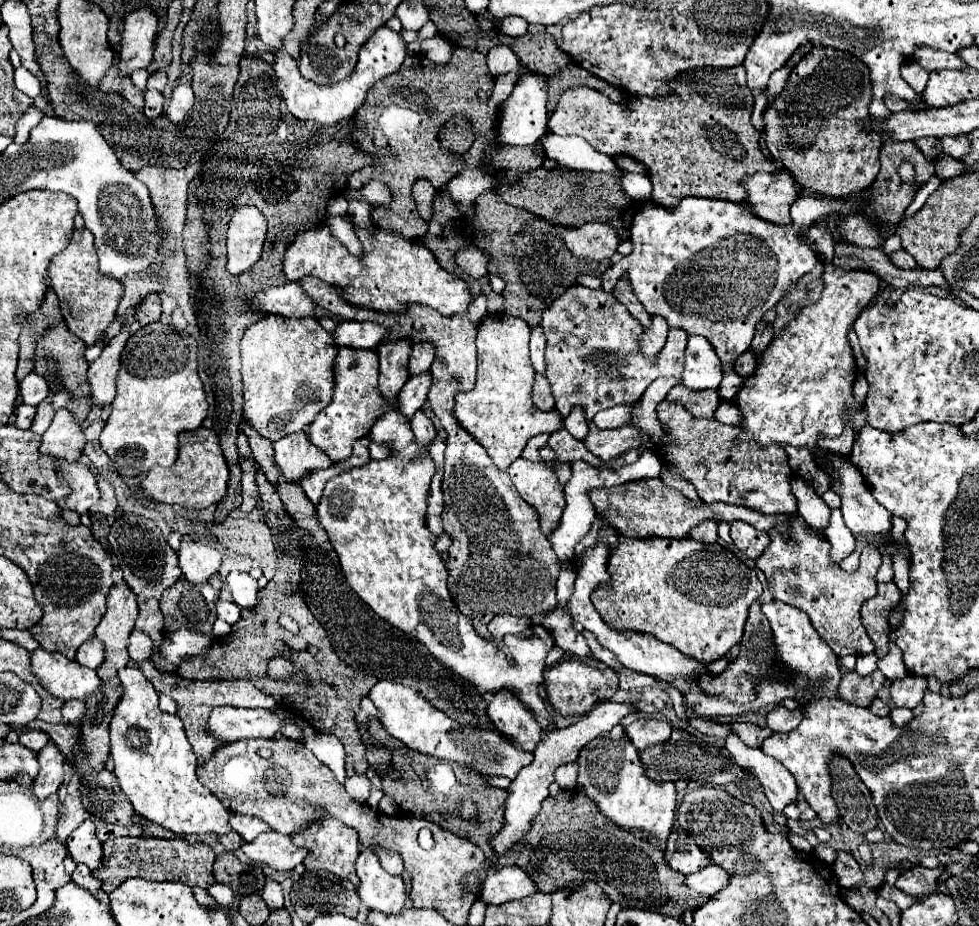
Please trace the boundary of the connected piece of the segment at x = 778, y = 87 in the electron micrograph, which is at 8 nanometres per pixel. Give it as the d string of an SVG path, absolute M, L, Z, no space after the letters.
M784 65L778 71L774 71L774 75L768 81L768 89L766 89L768 91L768 105L772 105L774 99L778 97L778 93L786 87L786 81L788 81L790 73L792 73L792 67L788 67L788 65Z

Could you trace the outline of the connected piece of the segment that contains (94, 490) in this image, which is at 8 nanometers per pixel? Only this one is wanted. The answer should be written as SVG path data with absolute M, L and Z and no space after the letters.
M58 461L58 475L60 479L64 479L66 483L70 483L70 497L58 501L60 509L72 509L78 513L86 513L98 499L100 499L100 491L96 485L96 477L90 473L90 469L86 469L80 463L66 463L66 461Z

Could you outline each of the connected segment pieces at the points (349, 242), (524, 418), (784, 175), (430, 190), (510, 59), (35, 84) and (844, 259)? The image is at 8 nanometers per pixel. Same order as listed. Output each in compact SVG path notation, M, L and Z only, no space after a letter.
M344 215L344 217L328 217L328 225L330 225L334 237L340 239L348 247L350 253L362 255L362 245L358 241L358 237L354 235L354 225L352 225L348 215Z
M490 313L478 327L478 377L476 387L458 395L456 417L462 427L488 451L494 465L502 471L516 461L530 437L554 433L564 427L556 409L540 411L532 403L534 369L528 355L530 327L518 317L506 313Z
M788 171L778 173L754 173L742 179L742 187L746 191L744 203L752 207L752 211L770 223L782 221L790 223L790 205L798 199L794 177Z
M418 179L414 185L412 185L412 197L416 201L416 209L420 213L420 217L424 221L430 219L432 215L432 203L434 203L434 195L436 195L436 189L430 185L430 181L426 179Z
M498 45L498 47L492 47L486 55L488 59L488 71L490 75L498 77L498 75L504 75L508 71L518 71L520 69L520 63L518 63L518 57L514 55L514 51L506 45Z
M18 67L18 69L16 69L14 83L16 83L16 89L20 89L22 93L26 93L26 95L32 97L32 99L36 99L36 97L42 95L40 79L38 79L36 75L30 75L30 71L26 71L24 67Z
M834 247L834 267L842 267L844 271L850 269L862 269L876 273L882 281L886 281L892 287L942 287L948 291L946 283L942 283L942 275L938 275L938 269L934 271L898 271L890 259L884 255L882 249L860 249L860 247Z

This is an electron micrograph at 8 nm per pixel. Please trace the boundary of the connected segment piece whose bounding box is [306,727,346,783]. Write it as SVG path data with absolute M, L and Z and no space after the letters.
M314 727L306 729L306 747L334 773L338 783L345 783L344 745L334 735L322 735Z

